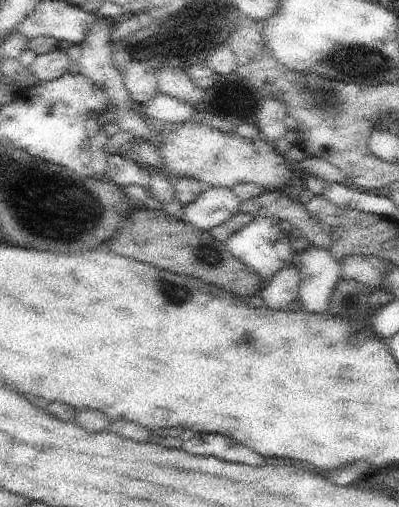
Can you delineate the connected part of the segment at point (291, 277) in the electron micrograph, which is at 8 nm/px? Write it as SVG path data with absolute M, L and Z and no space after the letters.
M296 264L280 268L274 274L270 286L264 288L258 296L264 300L264 306L272 310L280 310L292 300L296 300L300 296L300 276Z

